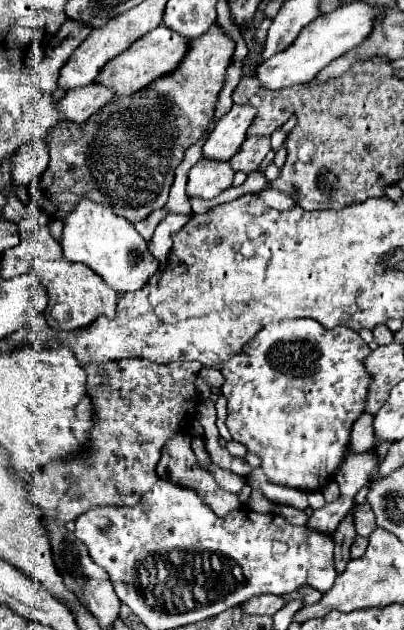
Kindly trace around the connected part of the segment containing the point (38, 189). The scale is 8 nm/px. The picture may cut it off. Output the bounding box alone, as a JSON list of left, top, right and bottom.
[28,23,236,223]

